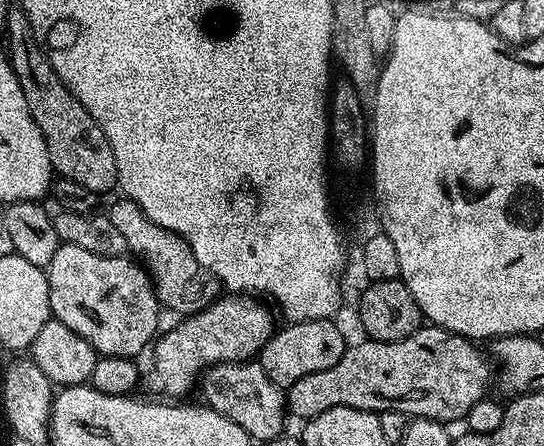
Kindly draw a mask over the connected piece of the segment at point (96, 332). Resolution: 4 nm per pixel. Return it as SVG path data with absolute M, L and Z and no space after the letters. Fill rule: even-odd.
M61 244L54 258L50 258L46 271L50 286L50 310L54 319L62 322L62 326L70 326L74 334L82 334L97 354L136 358L144 347L147 349L157 339L156 327L160 324L162 305L151 276L135 259L128 256L102 258L102 254L90 254L90 250L82 250L82 246Z

